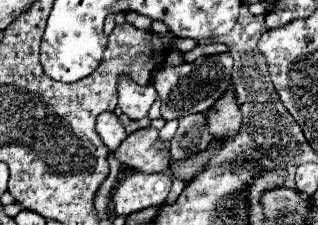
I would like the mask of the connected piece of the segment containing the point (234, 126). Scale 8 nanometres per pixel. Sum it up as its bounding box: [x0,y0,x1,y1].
[208,90,240,140]

